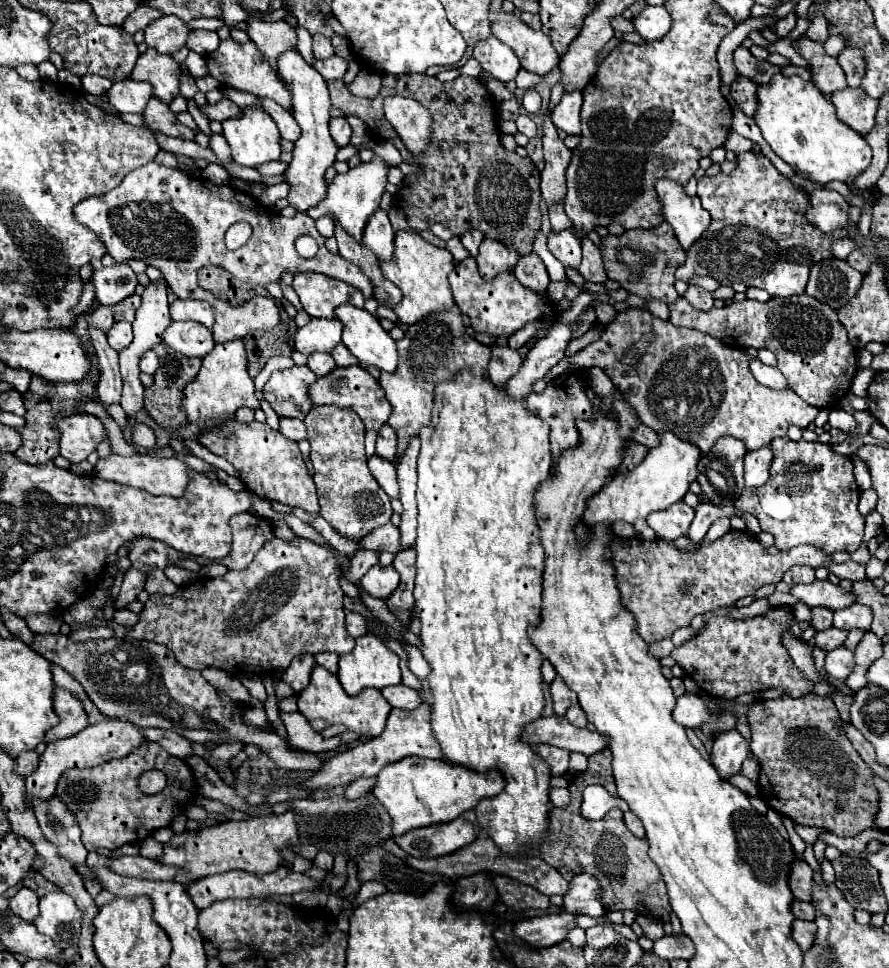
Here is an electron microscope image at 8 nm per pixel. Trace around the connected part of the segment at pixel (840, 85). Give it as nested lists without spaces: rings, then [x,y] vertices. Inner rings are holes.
[[[806,34],[800,36],[798,40],[798,48],[796,52],[808,62],[808,70],[812,74],[812,82],[814,86],[830,96],[838,90],[846,88],[846,78],[844,78],[844,70],[840,70],[840,64],[836,62],[834,56],[826,54],[824,44],[822,42],[814,42],[810,40]]]

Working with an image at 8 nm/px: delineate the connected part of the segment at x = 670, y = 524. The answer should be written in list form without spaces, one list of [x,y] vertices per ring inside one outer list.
[[[678,502],[670,506],[668,510],[654,512],[648,516],[648,526],[656,532],[662,540],[674,540],[678,536],[688,534],[688,526],[694,518],[694,508],[686,506],[684,502]]]

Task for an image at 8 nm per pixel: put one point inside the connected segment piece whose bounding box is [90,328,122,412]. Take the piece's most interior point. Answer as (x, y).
(110, 386)

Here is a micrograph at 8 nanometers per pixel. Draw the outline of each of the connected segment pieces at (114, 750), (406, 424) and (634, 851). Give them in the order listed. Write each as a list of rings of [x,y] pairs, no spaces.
[[[106,718],[100,724],[86,726],[82,732],[74,734],[72,738],[58,740],[54,744],[48,744],[46,752],[40,756],[40,766],[36,772],[32,772],[28,778],[24,778],[26,784],[26,806],[32,810],[34,800],[48,800],[54,796],[58,778],[66,768],[92,768],[96,764],[124,758],[128,756],[136,746],[142,746],[146,742],[142,730],[134,726],[132,722],[122,722],[120,718]]]
[[[458,306],[448,312],[432,312],[414,326],[408,326],[406,336],[398,340],[398,368],[394,374],[382,372],[380,386],[386,392],[388,402],[392,404],[392,414],[388,424],[396,430],[398,436],[398,458],[406,452],[408,442],[418,436],[420,428],[426,426],[432,418],[432,404],[434,404],[434,388],[438,382],[452,380],[458,370],[464,368],[488,368],[490,350],[470,338],[464,330],[462,314]]]
[[[570,784],[570,806],[550,814],[552,830],[548,842],[540,846],[540,858],[554,868],[570,868],[574,874],[594,874],[602,884],[602,904],[606,910],[632,910],[656,920],[668,920],[670,904],[664,878],[648,856],[648,842],[636,838],[624,824],[624,812],[614,808],[602,820],[590,822],[580,814],[582,786]]]

